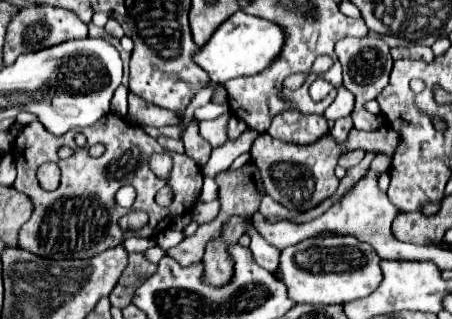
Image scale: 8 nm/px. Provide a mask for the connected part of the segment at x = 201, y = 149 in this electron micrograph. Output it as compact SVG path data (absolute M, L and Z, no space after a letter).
M190 121L190 125L186 127L184 135L182 135L182 141L186 145L186 153L200 165L204 167L210 159L210 153L212 153L212 147L208 145L208 141L204 141L200 135L198 135L198 129L196 129L196 121Z

